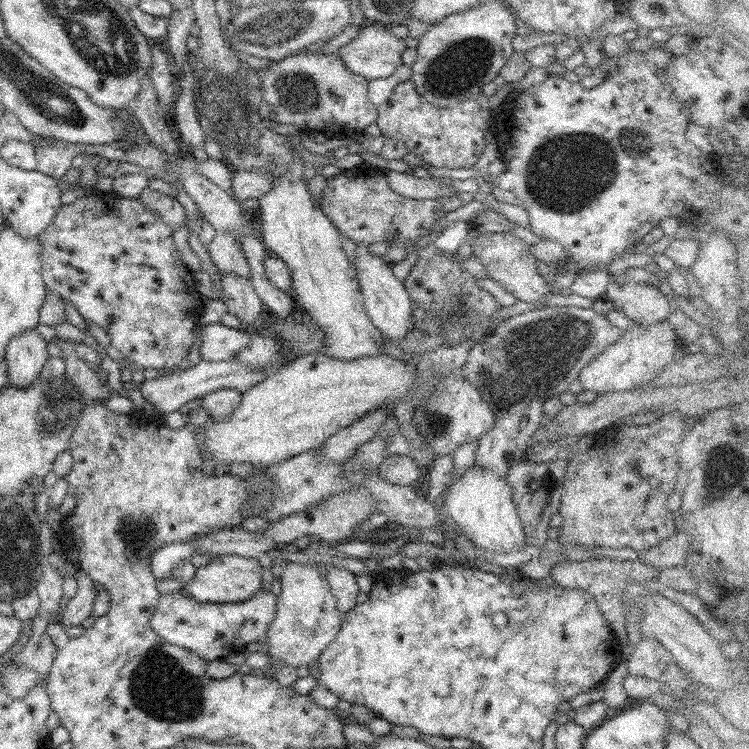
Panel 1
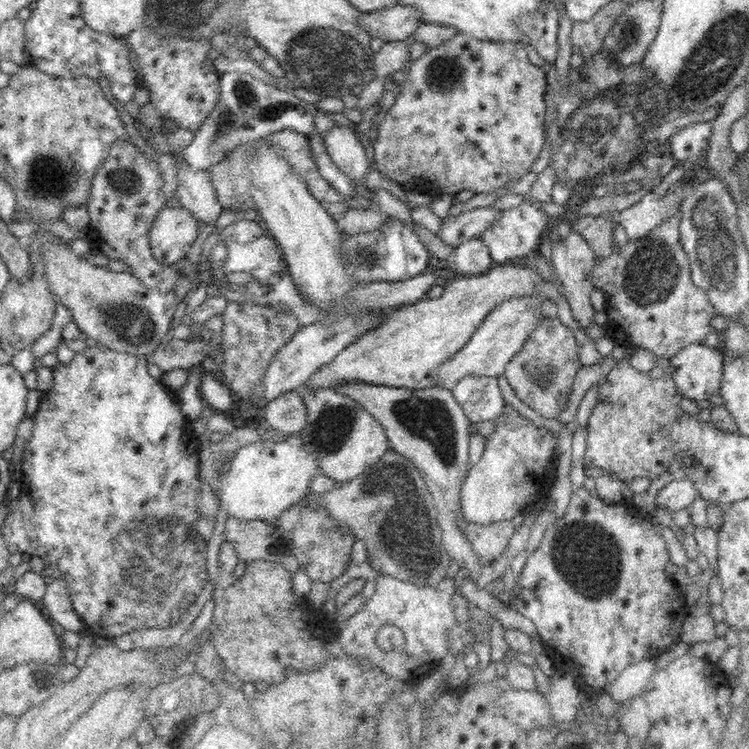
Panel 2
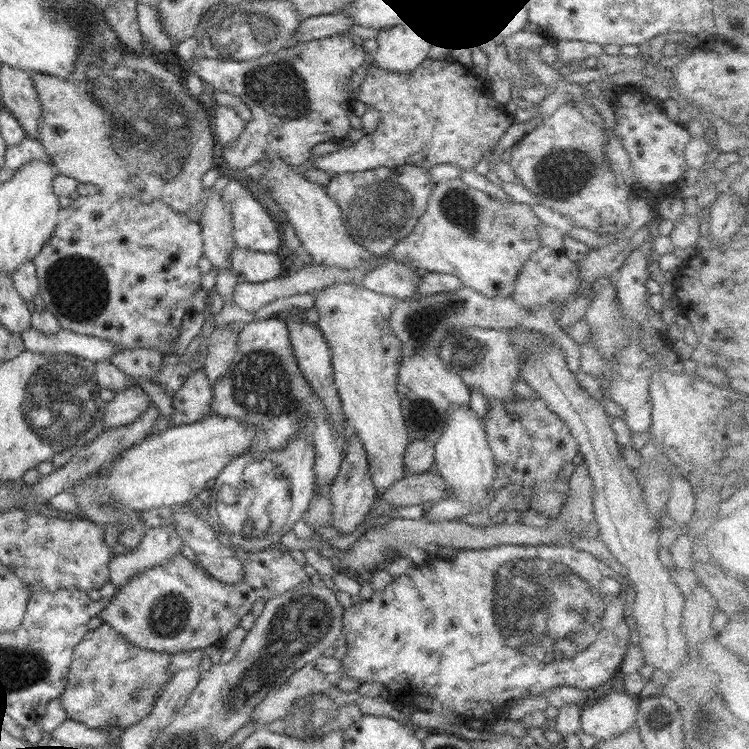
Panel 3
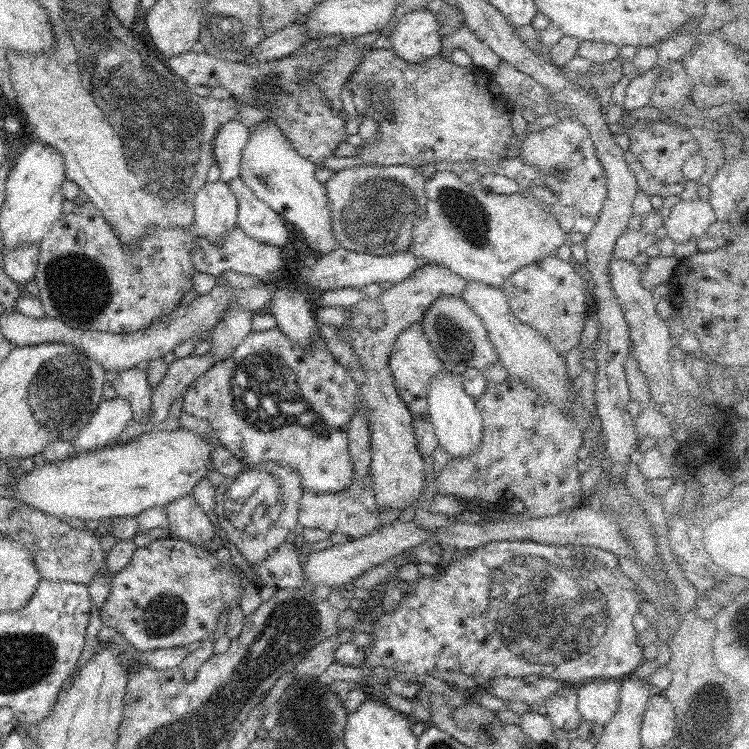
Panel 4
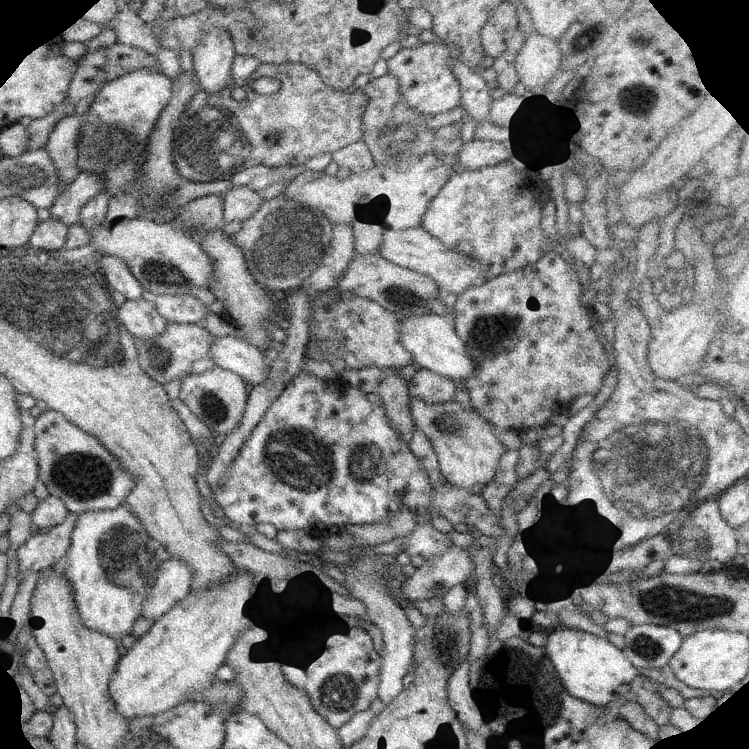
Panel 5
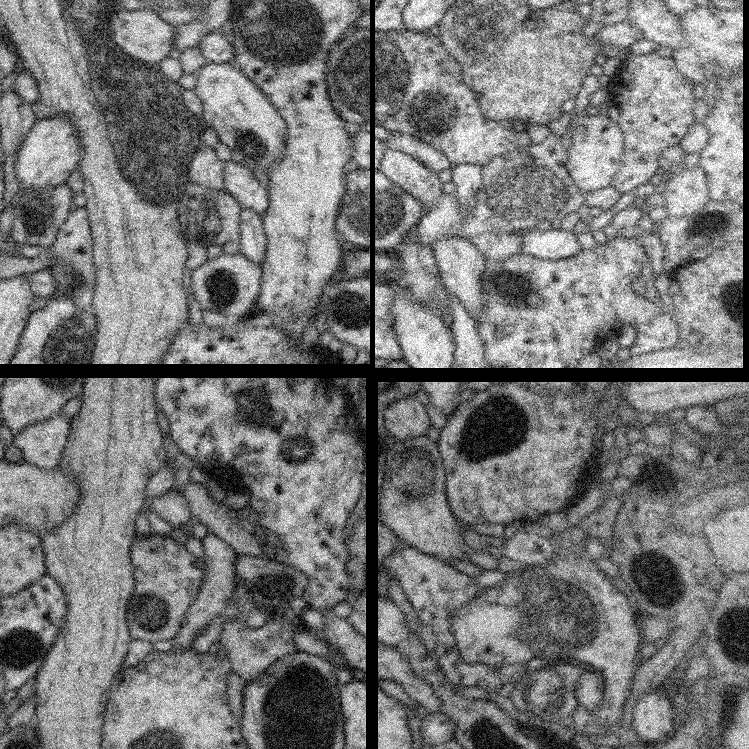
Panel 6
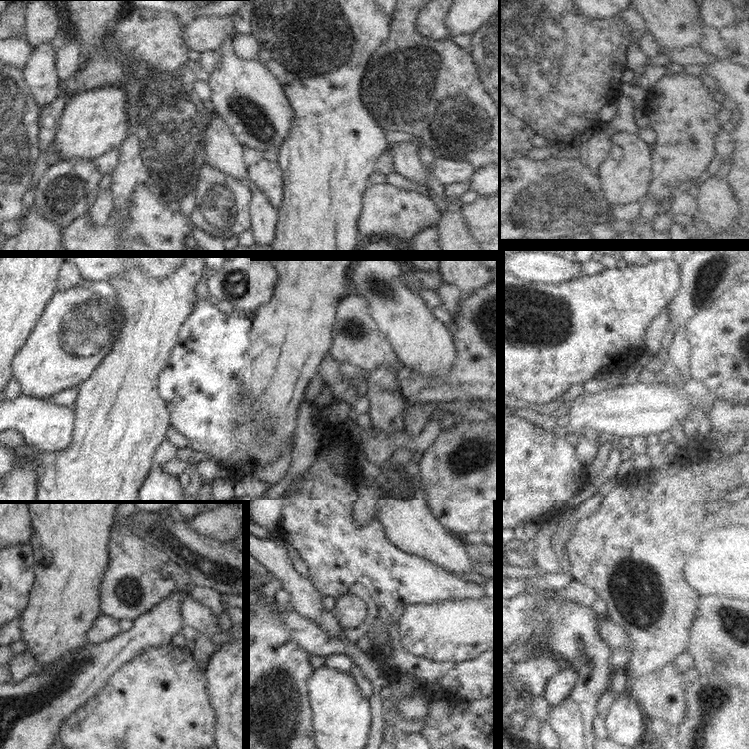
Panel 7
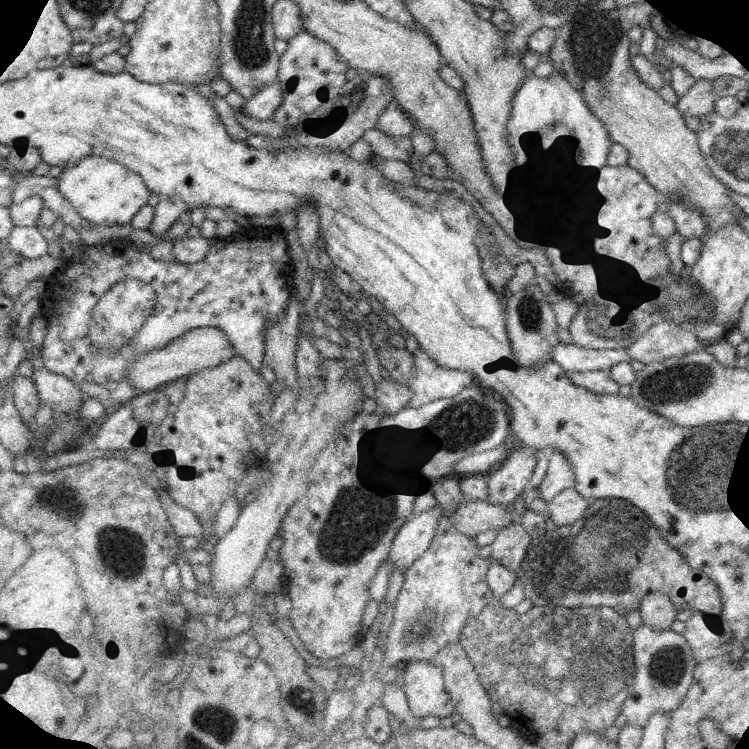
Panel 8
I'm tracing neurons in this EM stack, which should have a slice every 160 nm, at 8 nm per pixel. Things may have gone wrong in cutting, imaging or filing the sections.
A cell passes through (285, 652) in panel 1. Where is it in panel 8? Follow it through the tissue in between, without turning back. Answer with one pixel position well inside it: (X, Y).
(177, 36)

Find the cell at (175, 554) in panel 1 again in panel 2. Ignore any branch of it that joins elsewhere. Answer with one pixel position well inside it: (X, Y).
(248, 110)

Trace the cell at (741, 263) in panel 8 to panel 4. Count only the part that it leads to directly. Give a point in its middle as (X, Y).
(35, 198)

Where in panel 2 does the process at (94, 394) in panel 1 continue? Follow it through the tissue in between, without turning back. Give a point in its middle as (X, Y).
(393, 57)

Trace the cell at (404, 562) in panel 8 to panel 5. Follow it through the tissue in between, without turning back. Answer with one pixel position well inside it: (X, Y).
(474, 155)

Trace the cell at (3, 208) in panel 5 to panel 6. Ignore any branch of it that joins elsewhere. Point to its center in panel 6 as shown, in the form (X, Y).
(141, 33)

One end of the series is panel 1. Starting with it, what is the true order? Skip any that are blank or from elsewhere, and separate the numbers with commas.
1, 2, 3, 4, 5, 6, 7, 8

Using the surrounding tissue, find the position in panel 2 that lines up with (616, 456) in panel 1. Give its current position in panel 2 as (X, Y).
(305, 620)

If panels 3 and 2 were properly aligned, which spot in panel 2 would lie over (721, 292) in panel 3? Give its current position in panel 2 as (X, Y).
(474, 716)

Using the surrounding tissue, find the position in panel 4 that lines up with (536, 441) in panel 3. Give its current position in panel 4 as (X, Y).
(536, 441)

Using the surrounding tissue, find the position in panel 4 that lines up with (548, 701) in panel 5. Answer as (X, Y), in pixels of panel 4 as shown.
(327, 741)

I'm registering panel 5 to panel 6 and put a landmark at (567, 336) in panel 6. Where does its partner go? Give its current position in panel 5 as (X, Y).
(518, 234)

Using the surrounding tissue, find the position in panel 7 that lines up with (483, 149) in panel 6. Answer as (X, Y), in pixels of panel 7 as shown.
(509, 155)

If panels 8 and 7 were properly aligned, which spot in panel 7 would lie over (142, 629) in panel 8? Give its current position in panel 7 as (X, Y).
(713, 462)

